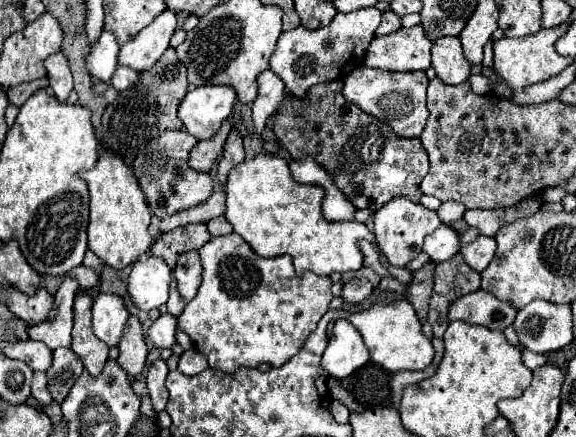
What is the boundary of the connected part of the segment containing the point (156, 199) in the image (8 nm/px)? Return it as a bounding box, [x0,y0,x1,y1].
[133,129,213,219]

